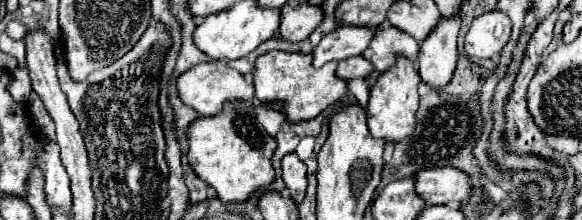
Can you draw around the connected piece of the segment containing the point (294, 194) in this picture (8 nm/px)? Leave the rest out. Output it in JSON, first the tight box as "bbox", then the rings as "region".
{"bbox":[281,155,307,203],"region":[[[285,155],[281,161],[281,169],[283,169],[283,181],[291,193],[291,199],[295,203],[301,203],[305,199],[305,189],[307,189],[307,167],[305,163],[295,155]]]}

